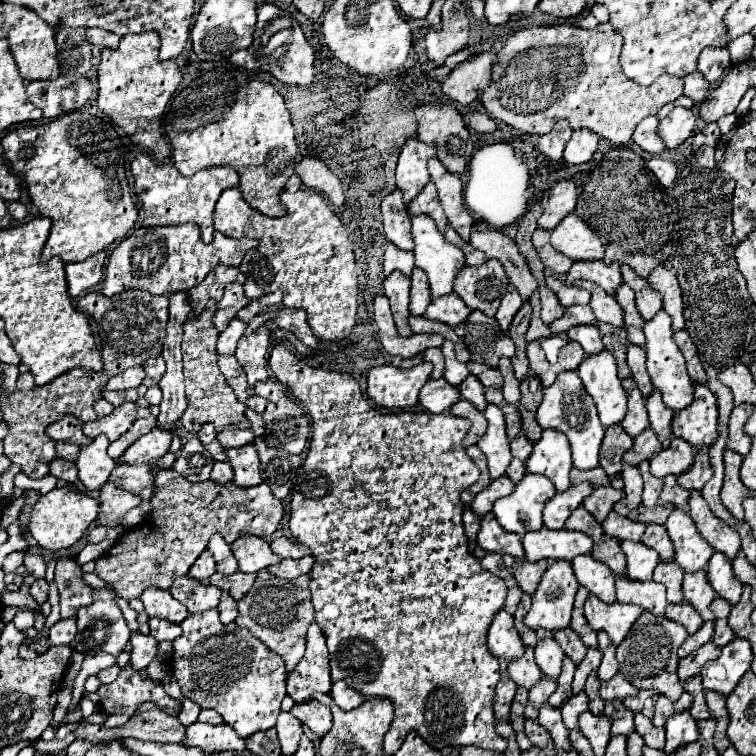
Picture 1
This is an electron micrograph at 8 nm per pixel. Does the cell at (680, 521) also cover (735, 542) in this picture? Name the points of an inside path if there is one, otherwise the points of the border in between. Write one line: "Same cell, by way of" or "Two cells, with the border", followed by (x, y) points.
Two cells, with the border (688, 512), (693, 522), (695, 522), (699, 534), (716, 551)

